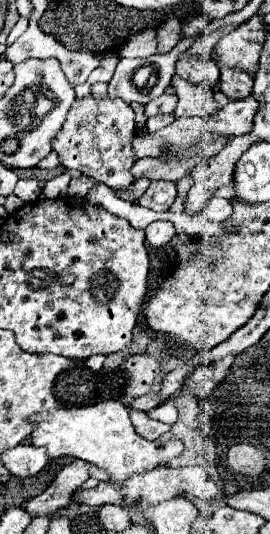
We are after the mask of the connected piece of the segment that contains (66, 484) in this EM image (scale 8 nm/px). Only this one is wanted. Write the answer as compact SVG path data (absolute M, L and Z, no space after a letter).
M74 460L72 464L66 464L56 474L52 484L26 504L26 510L34 518L38 518L38 516L50 518L54 512L58 512L62 506L66 506L70 502L70 494L76 488L80 488L88 478L90 478L90 464L88 462Z

